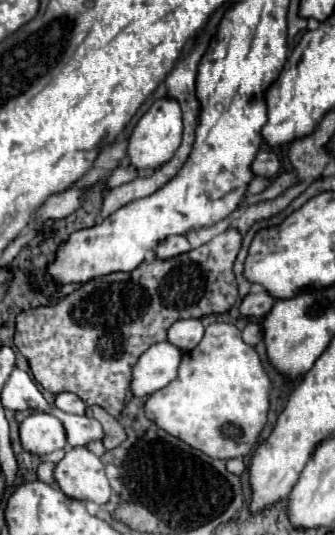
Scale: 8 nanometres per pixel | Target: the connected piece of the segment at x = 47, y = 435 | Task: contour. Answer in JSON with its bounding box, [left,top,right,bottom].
[20,412,66,456]

